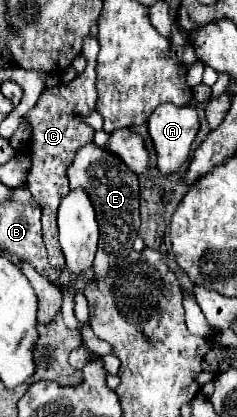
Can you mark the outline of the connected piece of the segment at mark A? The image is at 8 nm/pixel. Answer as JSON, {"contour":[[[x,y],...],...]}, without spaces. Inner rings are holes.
{"contour":[[[162,104],[158,106],[148,120],[148,134],[152,138],[154,150],[156,150],[156,168],[160,170],[160,174],[172,174],[176,172],[190,156],[190,146],[196,138],[200,124],[198,124],[198,110],[194,106],[184,106],[184,108],[176,108],[174,104]]]}

